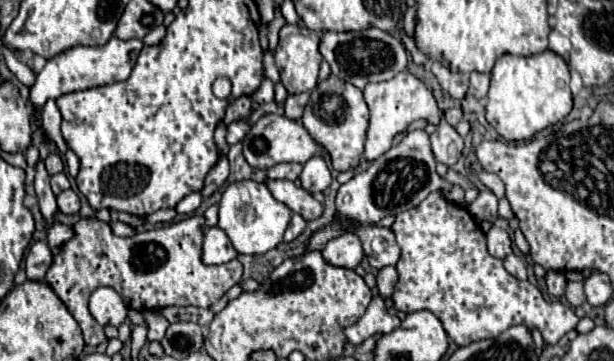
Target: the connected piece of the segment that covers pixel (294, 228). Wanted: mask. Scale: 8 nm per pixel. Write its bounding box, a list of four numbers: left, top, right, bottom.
[284,214,306,242]

